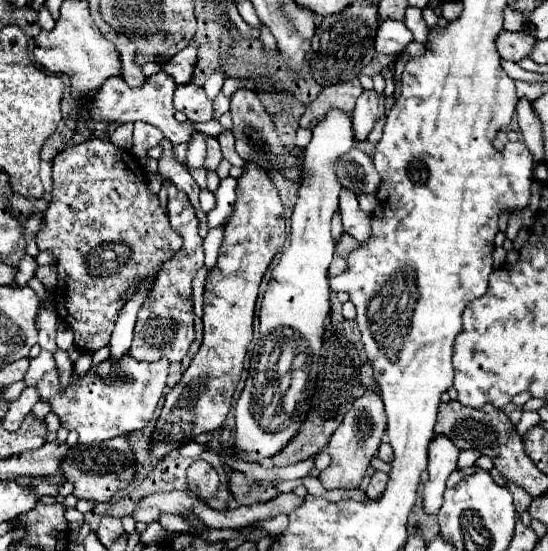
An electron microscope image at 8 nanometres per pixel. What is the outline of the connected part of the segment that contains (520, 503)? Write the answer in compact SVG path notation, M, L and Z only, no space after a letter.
M504 481L502 487L508 487L508 491L512 493L512 497L514 497L514 505L516 505L516 513L518 513L518 515L524 513L524 511L528 509L532 497L530 497L522 487L518 487L518 485L512 483L512 481Z

